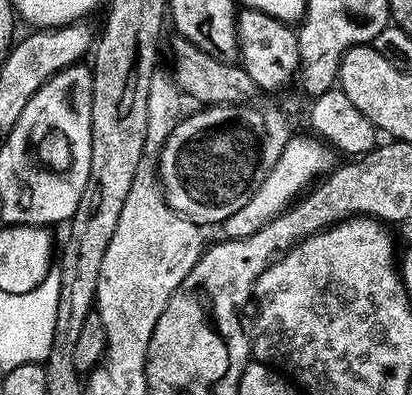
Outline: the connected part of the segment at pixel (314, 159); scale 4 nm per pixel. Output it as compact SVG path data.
M292 135L288 139L284 151L280 151L280 159L276 159L274 169L268 171L268 175L260 183L260 187L254 192L252 199L248 203L244 203L244 207L240 207L240 211L236 211L236 215L228 215L228 219L221 222L220 229L226 232L223 234L227 238L247 237L260 231L262 225L267 225L271 219L279 217L285 209L294 204L299 194L309 190L319 178L335 168L335 152L325 144L320 145L316 141L317 138L311 138Z

